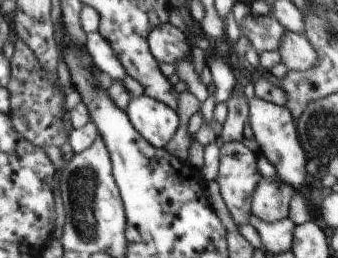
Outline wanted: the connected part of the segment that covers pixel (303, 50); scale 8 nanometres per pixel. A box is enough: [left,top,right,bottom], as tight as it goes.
[278,30,318,70]

